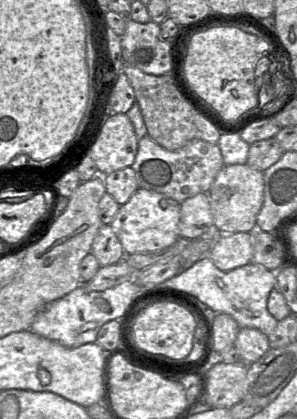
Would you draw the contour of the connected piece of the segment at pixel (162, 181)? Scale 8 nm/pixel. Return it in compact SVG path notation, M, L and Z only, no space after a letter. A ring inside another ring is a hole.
M148 134L139 139L137 155L132 164L140 188L162 193L179 203L199 193L208 193L217 174L224 166L217 143L193 139L177 150L167 150Z

